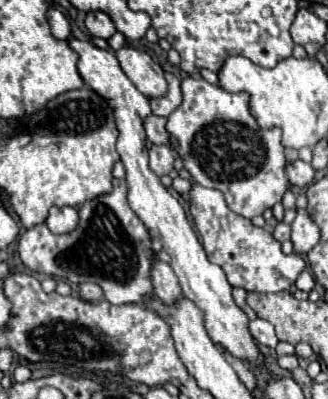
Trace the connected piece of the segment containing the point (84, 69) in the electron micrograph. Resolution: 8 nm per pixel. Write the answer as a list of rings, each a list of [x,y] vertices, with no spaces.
[[[76,37],[68,39],[70,47],[78,53],[78,73],[84,79],[86,85],[90,85],[92,91],[96,91],[100,97],[106,99],[108,107],[112,107],[116,129],[118,129],[118,143],[116,149],[120,153],[120,159],[126,169],[126,183],[128,183],[128,203],[132,211],[142,219],[142,223],[148,227],[150,233],[154,233],[160,241],[164,251],[170,255],[170,265],[174,273],[178,275],[180,287],[184,297],[188,297],[202,313],[204,313],[204,327],[214,343],[220,343],[228,353],[232,353],[238,359],[244,359],[248,363],[262,365],[262,355],[258,347],[254,345],[254,339],[248,331],[248,317],[244,311],[234,303],[232,299],[232,287],[226,281],[224,271],[210,263],[188,217],[184,207],[176,197],[170,195],[170,191],[160,183],[160,177],[148,167],[148,147],[146,147],[146,135],[144,135],[144,117],[150,115],[150,103],[148,97],[142,95],[132,81],[124,75],[124,71],[118,65],[118,59],[114,53],[96,47],[90,41],[80,41]]]

